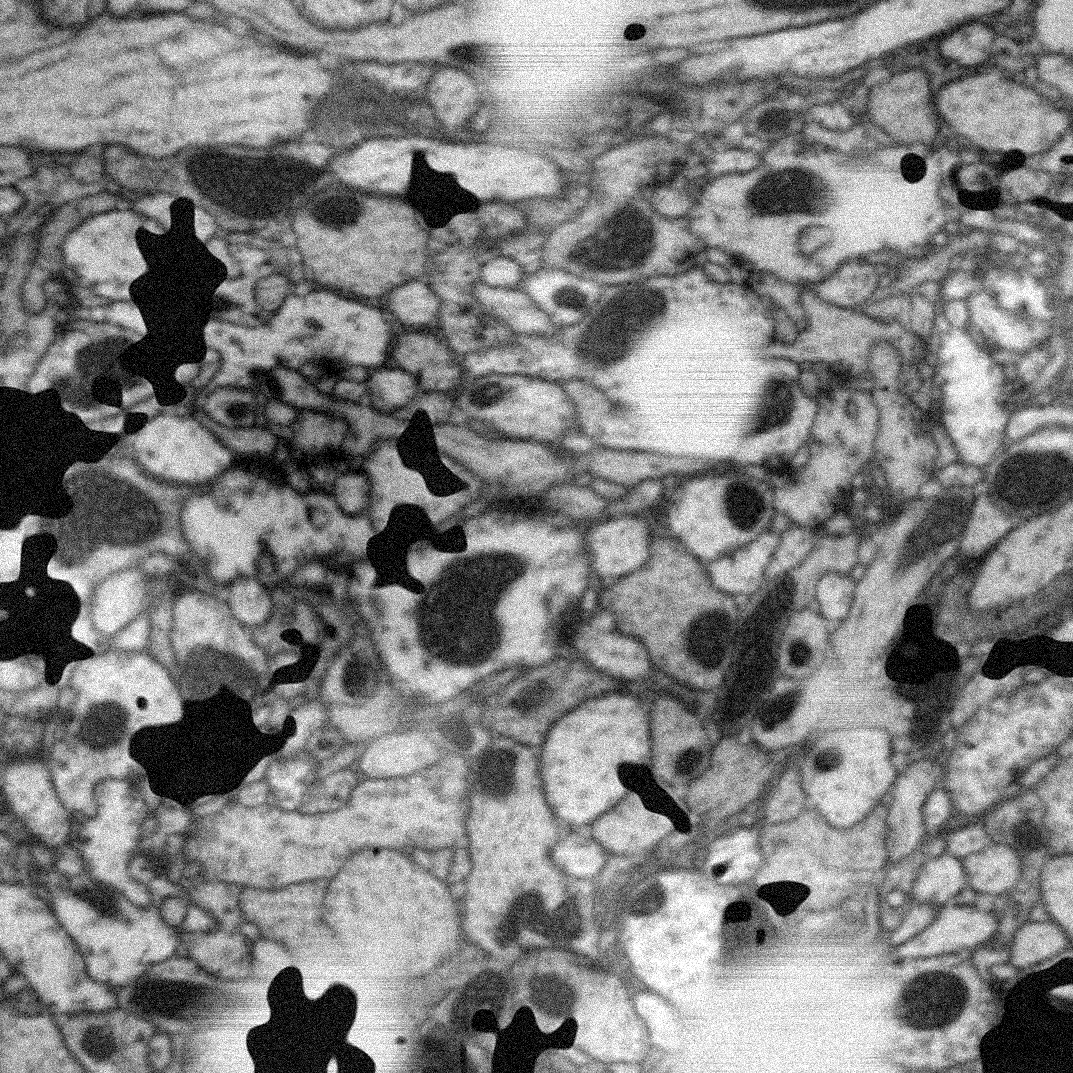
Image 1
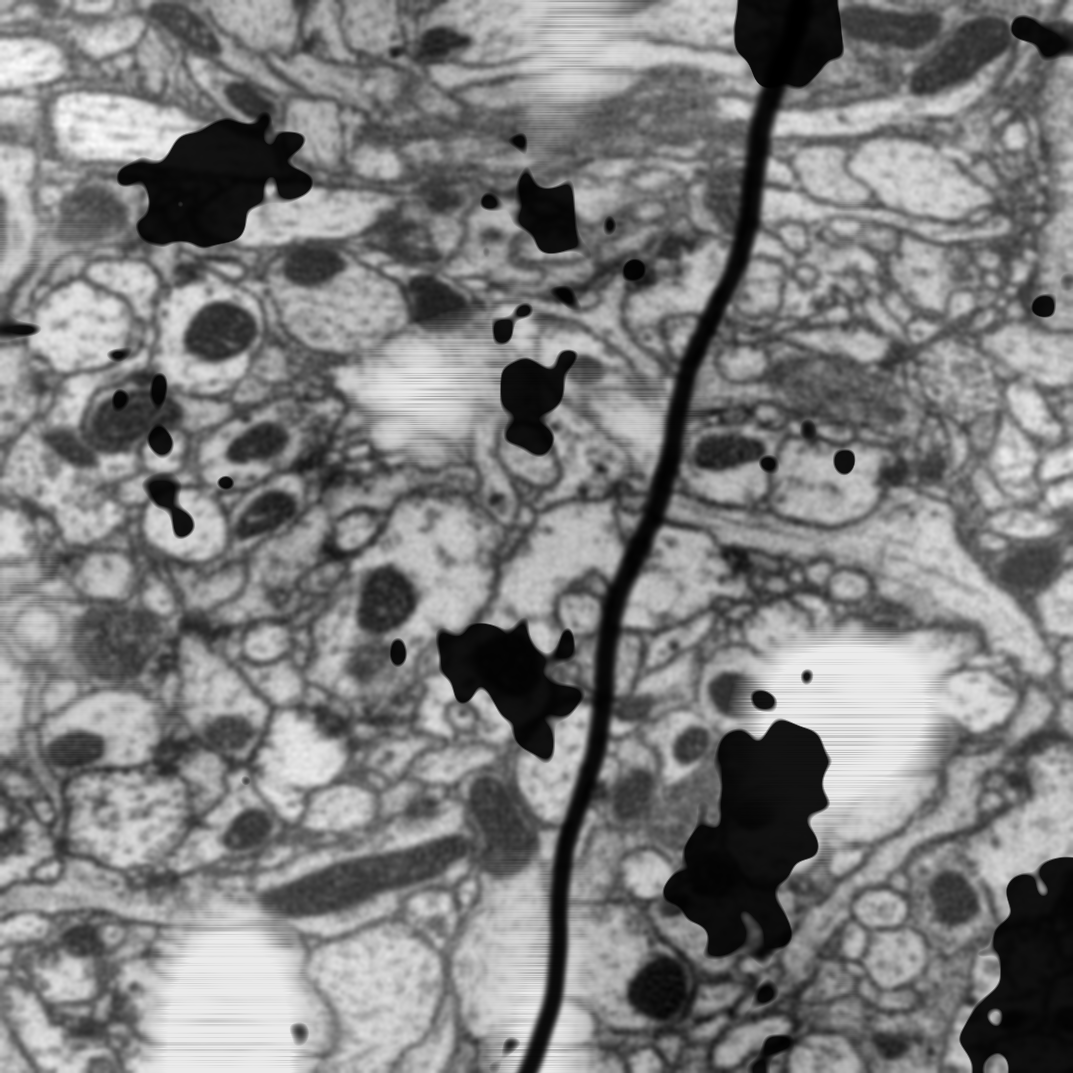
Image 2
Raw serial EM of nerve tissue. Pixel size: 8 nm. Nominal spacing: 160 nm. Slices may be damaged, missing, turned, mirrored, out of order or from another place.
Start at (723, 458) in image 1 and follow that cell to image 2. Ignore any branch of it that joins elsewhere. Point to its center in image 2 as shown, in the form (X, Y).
(726, 464)

